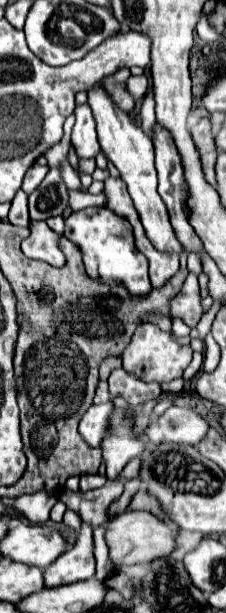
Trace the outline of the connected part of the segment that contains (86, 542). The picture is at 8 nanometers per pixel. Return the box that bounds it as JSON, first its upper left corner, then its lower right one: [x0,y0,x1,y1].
[43,522,95,588]

